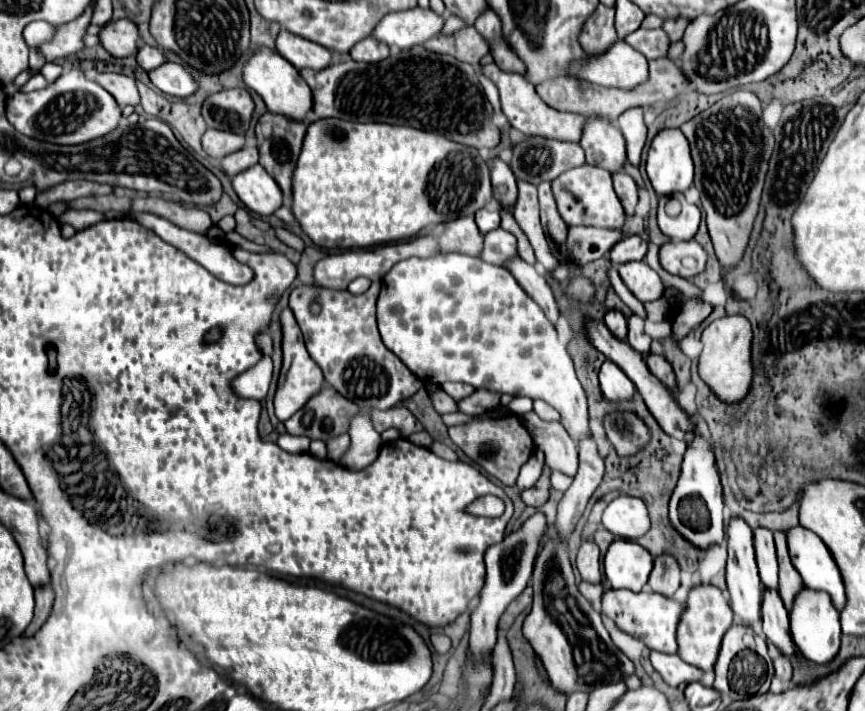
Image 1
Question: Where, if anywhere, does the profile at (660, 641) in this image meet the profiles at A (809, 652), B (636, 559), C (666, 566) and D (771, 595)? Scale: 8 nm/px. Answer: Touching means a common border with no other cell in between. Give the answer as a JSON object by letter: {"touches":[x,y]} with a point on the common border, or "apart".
{"A":"apart","B":{"touches":[626,588]},"C":{"touches":[656,592]},"D":"apart"}

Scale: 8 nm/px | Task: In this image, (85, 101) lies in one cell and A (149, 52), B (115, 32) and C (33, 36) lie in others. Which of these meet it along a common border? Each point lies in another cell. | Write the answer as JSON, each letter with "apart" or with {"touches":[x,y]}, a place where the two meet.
{"A":"apart","B":"apart","C":"apart"}

